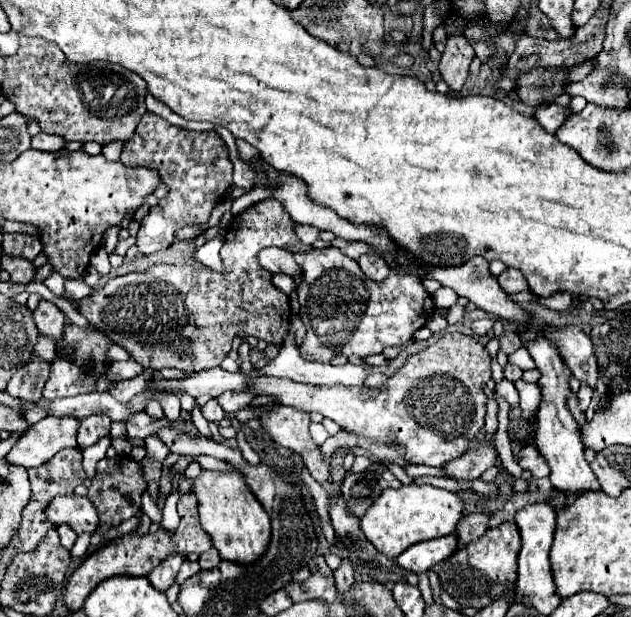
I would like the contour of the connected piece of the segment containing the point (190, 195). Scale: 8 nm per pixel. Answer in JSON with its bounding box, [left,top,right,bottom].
[121,113,233,255]

